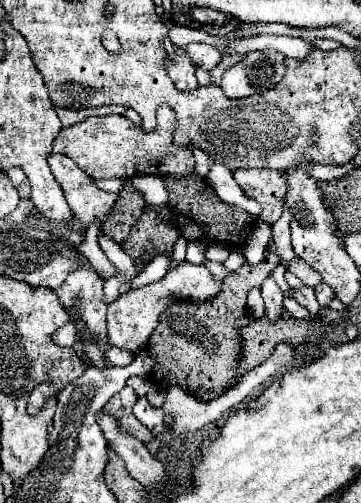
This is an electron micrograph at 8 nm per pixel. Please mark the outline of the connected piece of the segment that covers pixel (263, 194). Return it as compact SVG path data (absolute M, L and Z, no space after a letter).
M236 169L232 171L234 181L242 187L242 191L258 199L262 205L262 215L266 223L274 223L282 215L282 201L288 191L288 181L284 171L276 169Z

